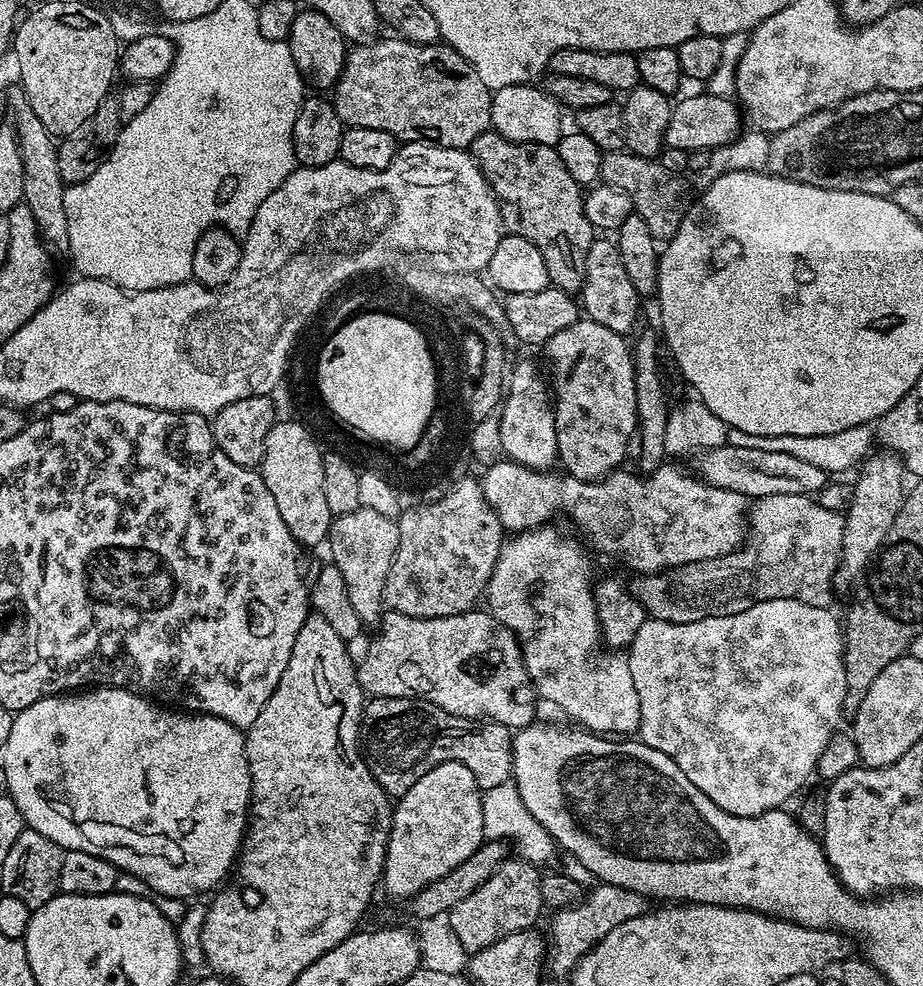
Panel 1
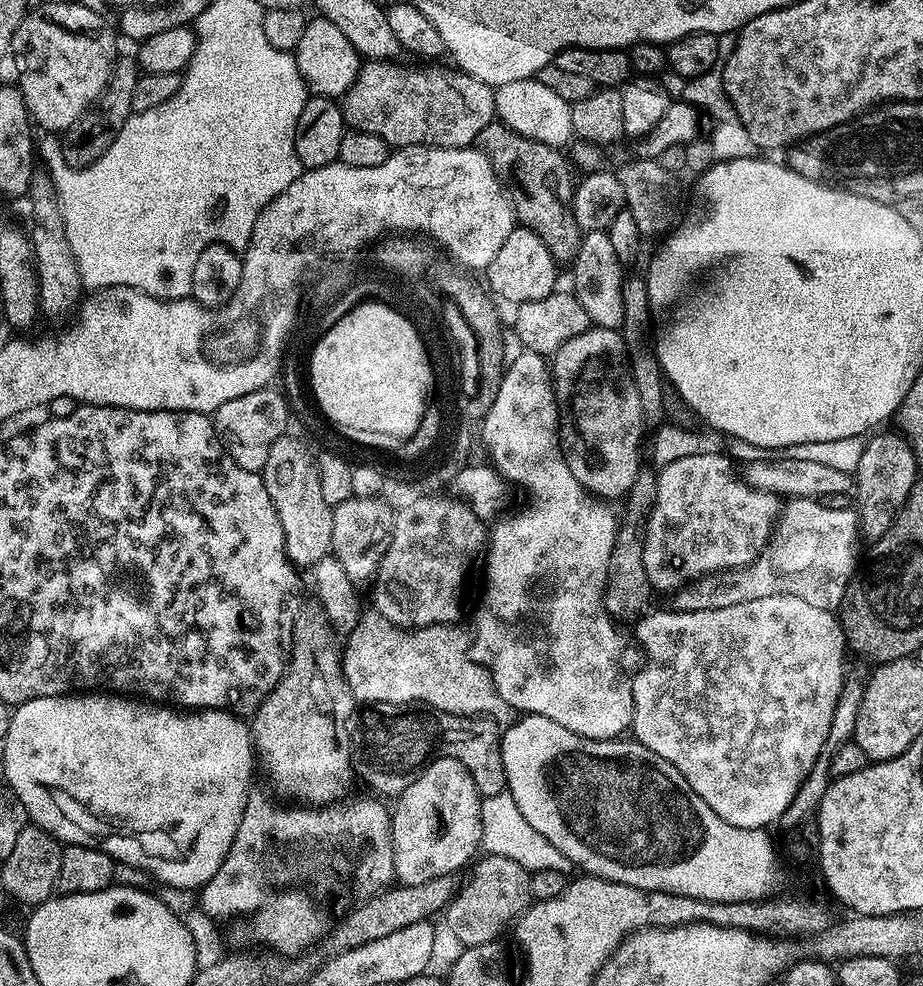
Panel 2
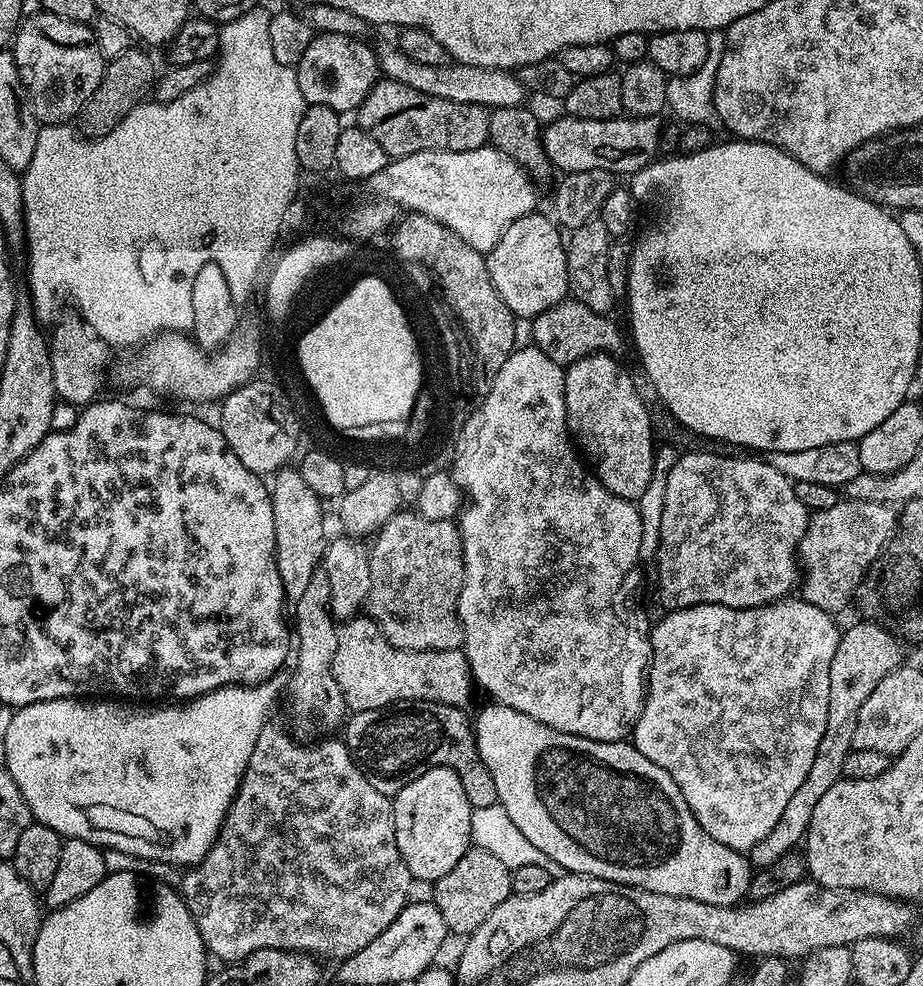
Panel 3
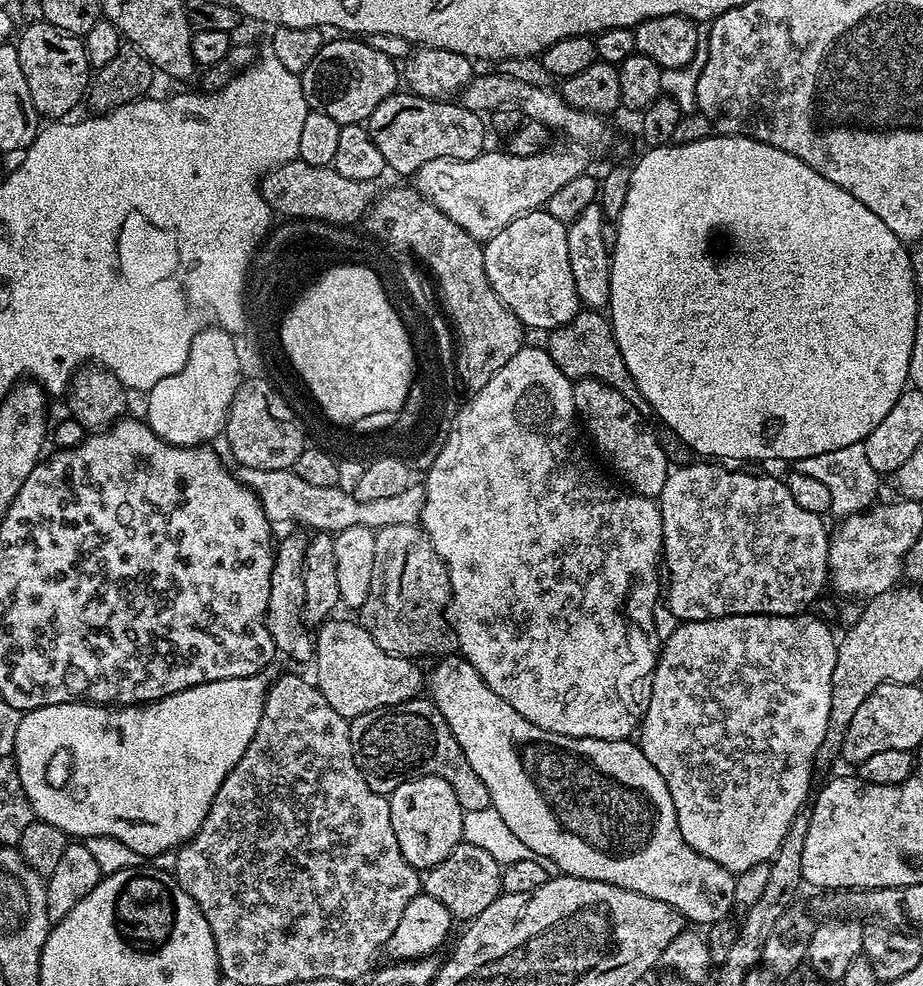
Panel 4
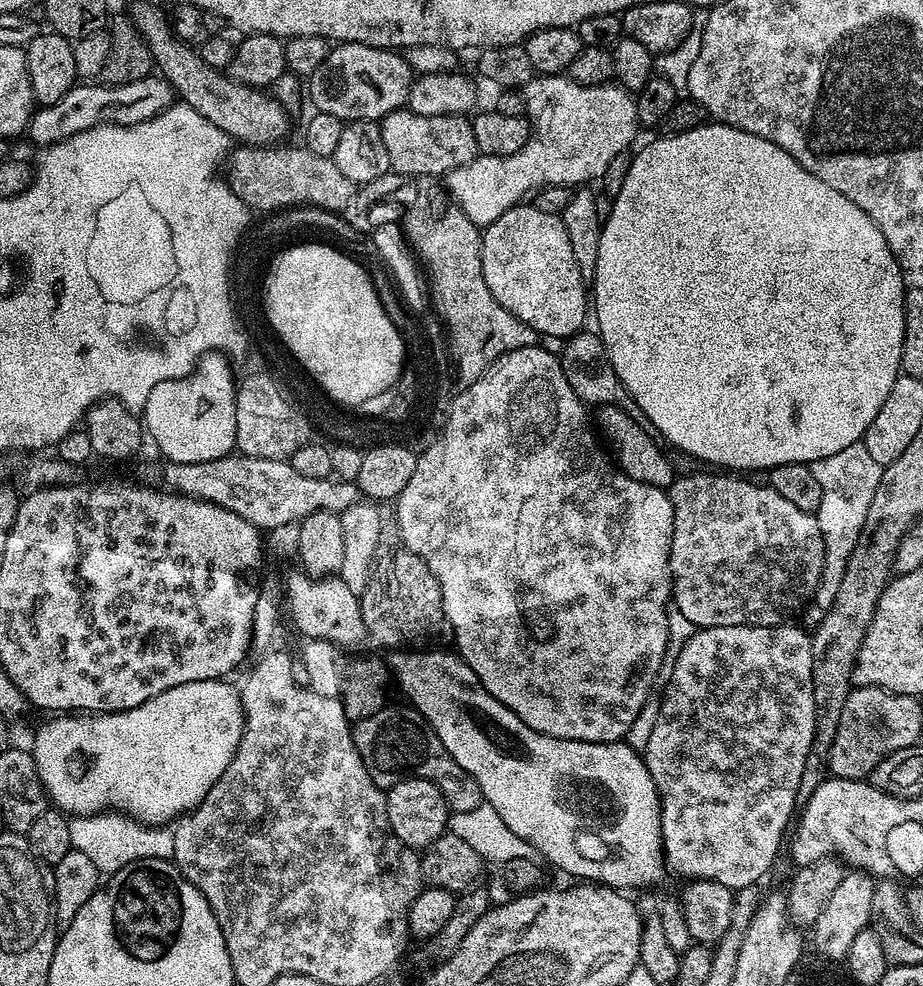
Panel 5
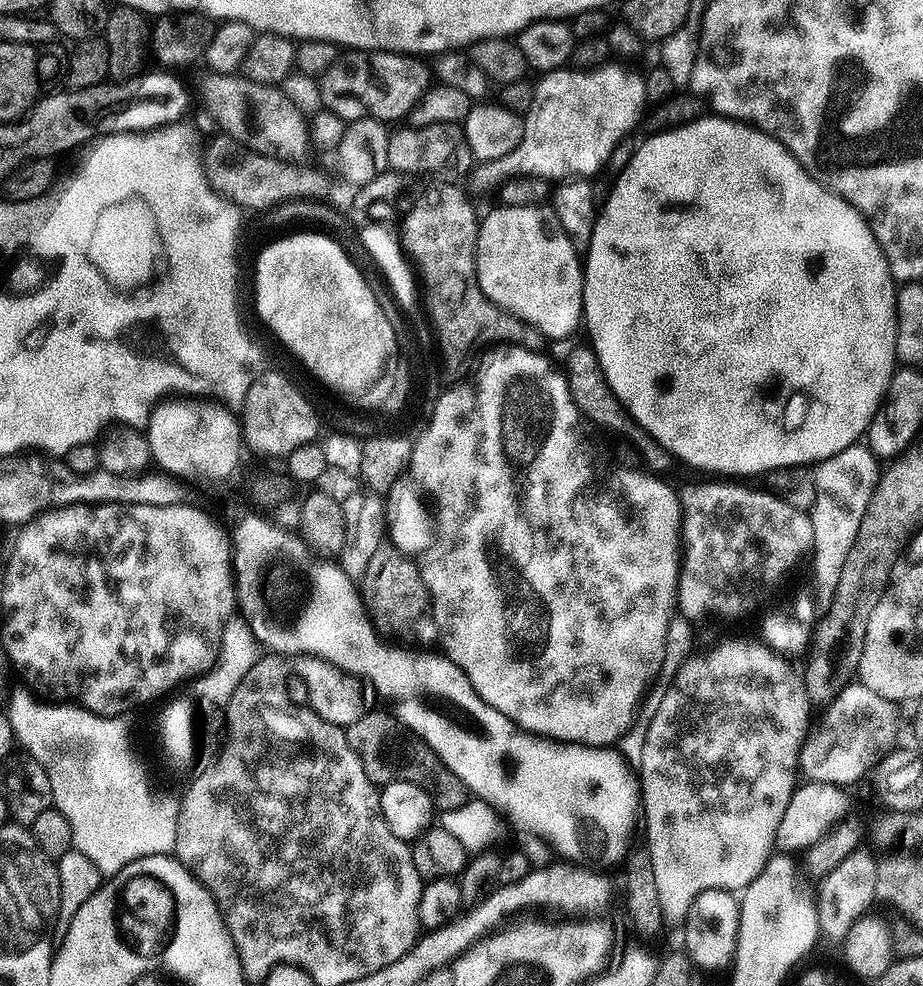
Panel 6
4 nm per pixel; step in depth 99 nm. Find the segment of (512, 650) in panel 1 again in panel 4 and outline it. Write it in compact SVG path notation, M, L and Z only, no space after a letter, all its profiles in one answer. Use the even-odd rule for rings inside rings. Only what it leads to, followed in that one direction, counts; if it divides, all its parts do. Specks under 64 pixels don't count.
M329 618L315 629L316 658L314 683L320 692L351 722L355 716L366 714L370 710L388 708L392 704L401 704L407 700L417 699L426 684L426 676L415 659L407 656L386 654L374 638L355 619L336 620Z

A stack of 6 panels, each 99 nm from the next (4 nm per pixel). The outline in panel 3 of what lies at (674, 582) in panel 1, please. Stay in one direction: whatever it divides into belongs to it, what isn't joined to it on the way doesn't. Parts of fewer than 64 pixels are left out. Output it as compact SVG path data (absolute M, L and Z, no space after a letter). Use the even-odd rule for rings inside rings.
M844 498L830 509L817 511L809 519L798 553L802 565L803 599L824 612L839 614L847 604L853 603L868 568L897 531L897 509L886 504Z

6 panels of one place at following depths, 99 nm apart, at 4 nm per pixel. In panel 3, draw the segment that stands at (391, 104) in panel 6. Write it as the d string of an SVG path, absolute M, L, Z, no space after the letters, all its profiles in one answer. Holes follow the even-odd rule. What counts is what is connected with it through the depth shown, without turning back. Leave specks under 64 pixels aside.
M336 33L313 35L306 54L302 54L300 61L294 65L298 90L302 90L305 105L330 106L330 110L341 114L355 113L382 76L377 53L370 44L363 39Z

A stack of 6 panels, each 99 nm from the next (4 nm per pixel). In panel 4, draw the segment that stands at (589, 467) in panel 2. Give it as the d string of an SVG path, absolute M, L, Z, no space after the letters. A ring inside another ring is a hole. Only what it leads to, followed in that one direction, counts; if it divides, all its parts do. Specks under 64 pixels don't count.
M593 376L575 381L572 393L576 415L583 431L584 428L588 431L589 438L596 443L596 448L604 455L605 462L621 476L619 479L639 496L659 497L662 486L666 486L670 463L668 464L668 456L664 453L659 438L644 421L641 409L631 404L622 394L618 394L614 386L595 380Z

